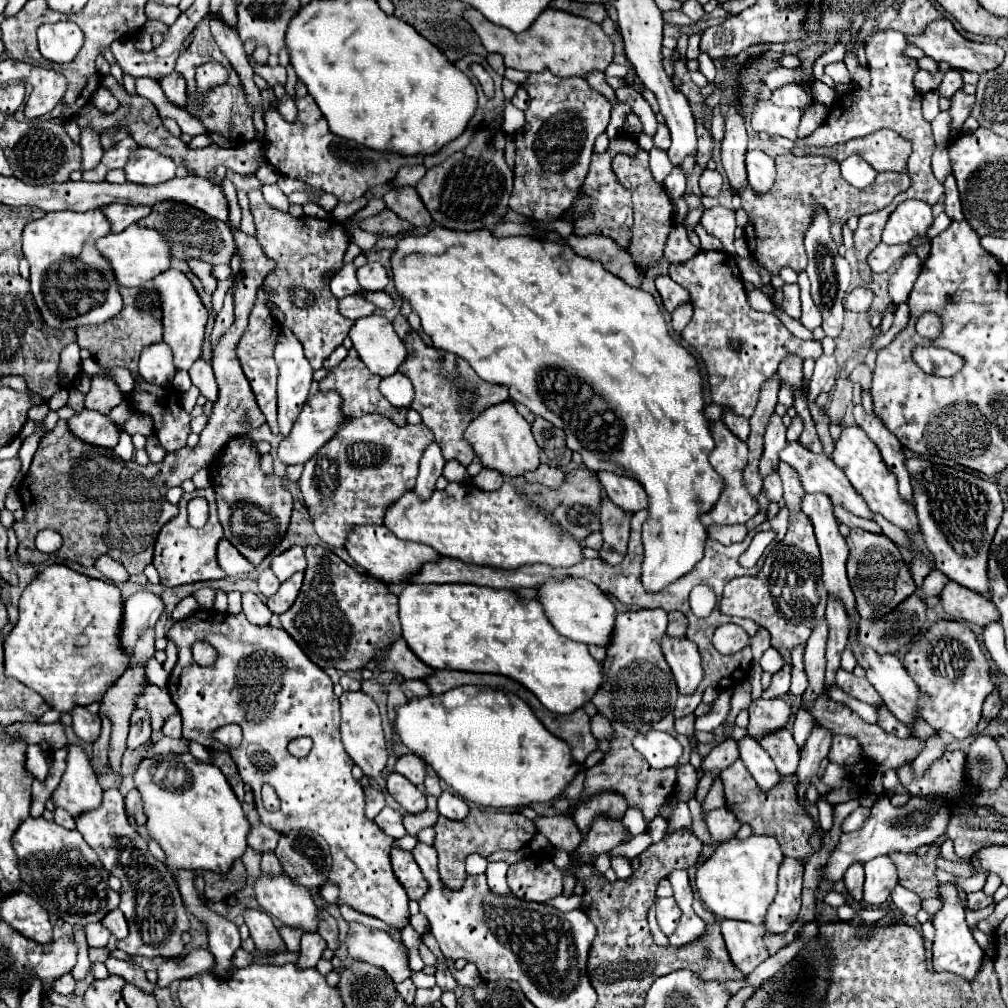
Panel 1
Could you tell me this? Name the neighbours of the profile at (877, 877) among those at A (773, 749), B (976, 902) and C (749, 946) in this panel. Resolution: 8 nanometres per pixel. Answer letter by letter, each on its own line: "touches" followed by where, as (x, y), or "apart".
A: apart
B: apart
C: apart

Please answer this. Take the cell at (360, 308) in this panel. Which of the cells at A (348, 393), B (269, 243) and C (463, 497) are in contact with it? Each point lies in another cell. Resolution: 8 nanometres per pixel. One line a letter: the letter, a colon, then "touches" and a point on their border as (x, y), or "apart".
A: apart
B: touches (342, 313)
C: apart

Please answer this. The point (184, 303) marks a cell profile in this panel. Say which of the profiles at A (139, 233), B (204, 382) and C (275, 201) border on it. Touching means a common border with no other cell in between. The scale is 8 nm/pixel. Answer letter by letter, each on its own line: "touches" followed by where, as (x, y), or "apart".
A: touches (159, 274)
B: touches (194, 363)
C: apart

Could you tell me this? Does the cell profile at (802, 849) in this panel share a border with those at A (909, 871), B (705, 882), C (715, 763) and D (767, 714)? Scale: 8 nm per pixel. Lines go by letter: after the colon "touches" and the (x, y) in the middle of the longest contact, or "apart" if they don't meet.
A: apart
B: touches (775, 839)
C: touches (727, 767)
D: apart

